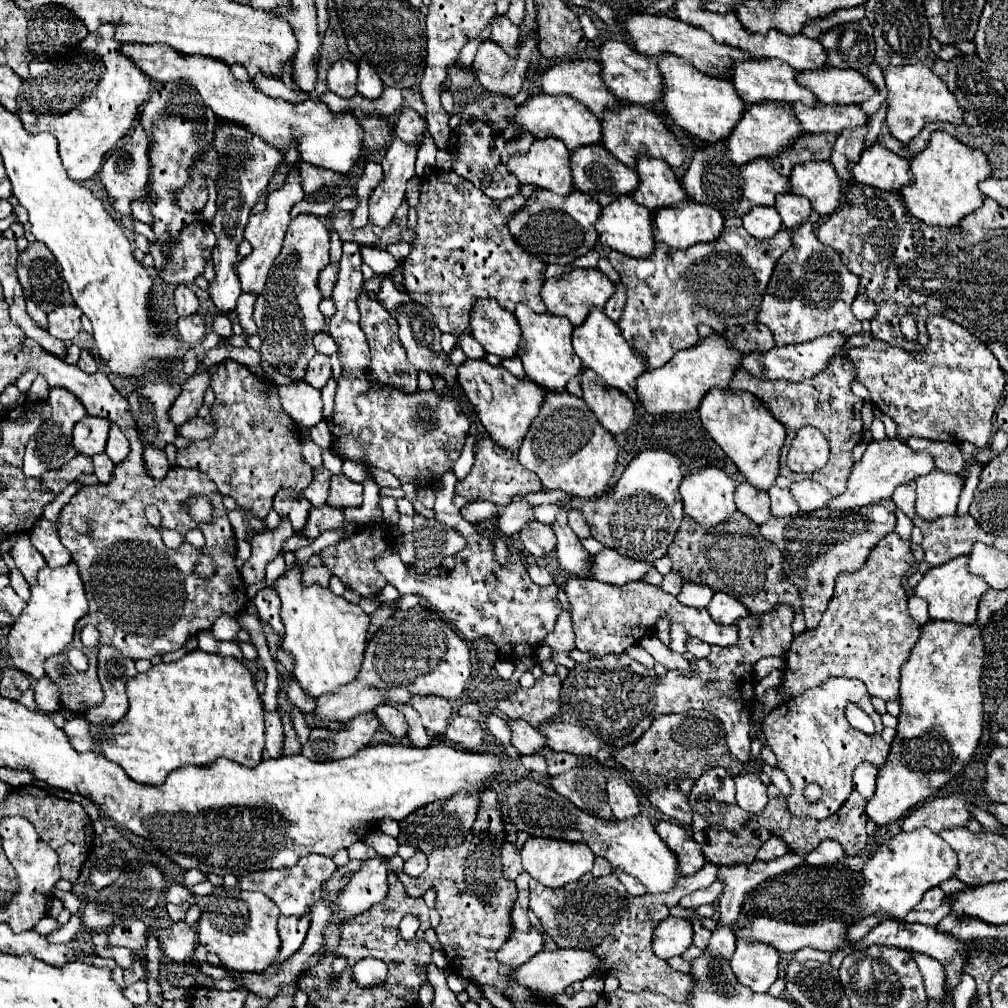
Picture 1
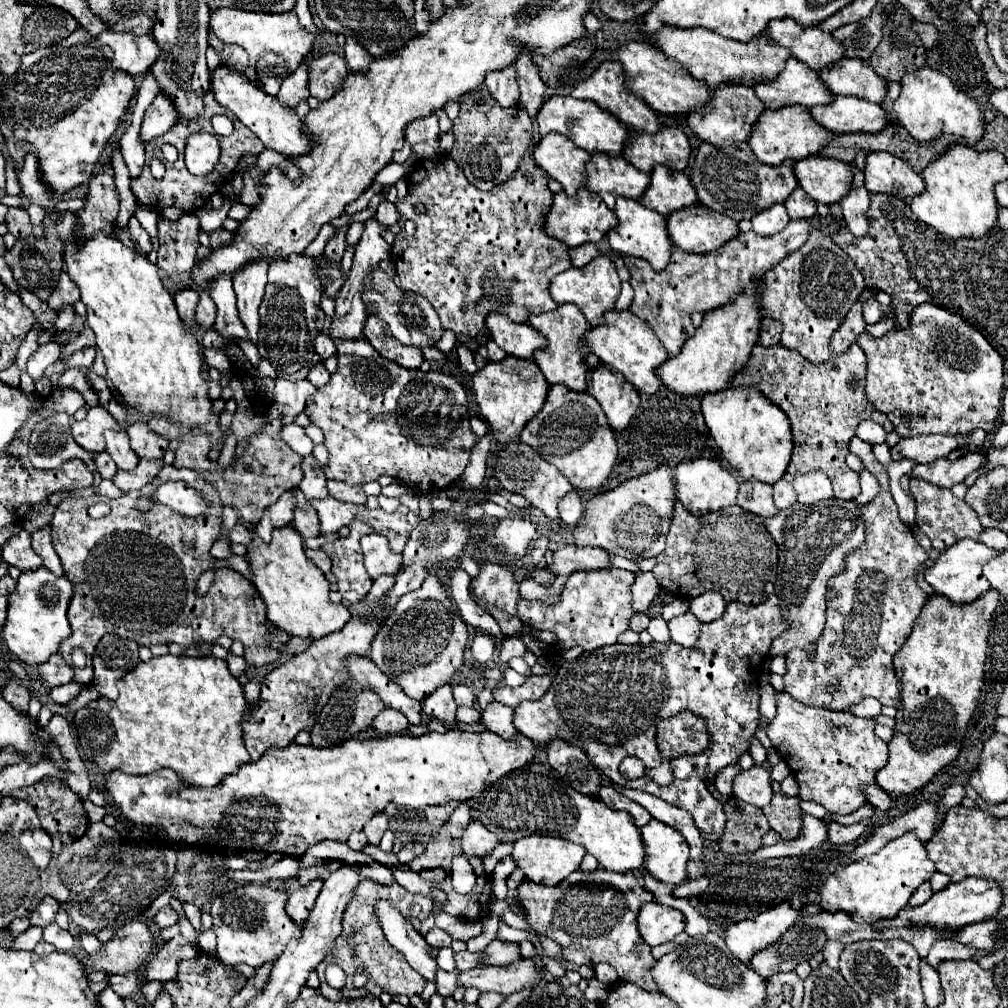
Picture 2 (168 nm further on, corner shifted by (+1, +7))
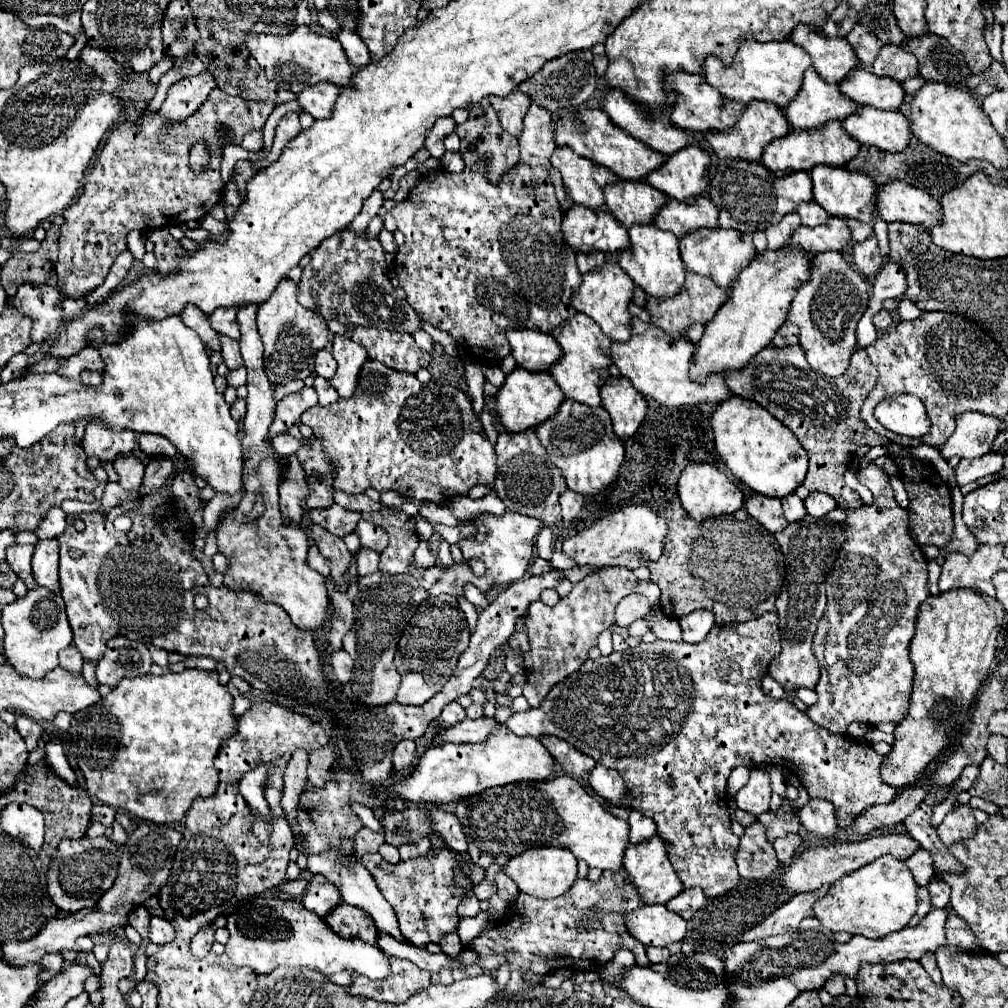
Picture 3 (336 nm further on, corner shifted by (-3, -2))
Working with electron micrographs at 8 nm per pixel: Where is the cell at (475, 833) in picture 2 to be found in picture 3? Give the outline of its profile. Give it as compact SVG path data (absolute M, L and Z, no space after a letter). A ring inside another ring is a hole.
M428 808L428 814L432 816L432 832L444 836L446 844L456 852L466 852L468 840L464 836L462 824L452 812L446 812L442 808Z

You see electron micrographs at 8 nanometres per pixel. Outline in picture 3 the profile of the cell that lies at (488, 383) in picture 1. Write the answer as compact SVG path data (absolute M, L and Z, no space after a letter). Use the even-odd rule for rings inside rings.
M516 368L514 372L510 372L506 376L504 386L498 390L496 410L498 410L498 416L500 416L502 424L506 426L506 430L522 432L526 428L534 428L534 426L542 424L544 420L548 420L550 416L554 416L558 406L564 402L564 398L566 396L560 392L560 388L556 388L556 384L552 384L552 376L548 376L548 372L528 372L524 368Z

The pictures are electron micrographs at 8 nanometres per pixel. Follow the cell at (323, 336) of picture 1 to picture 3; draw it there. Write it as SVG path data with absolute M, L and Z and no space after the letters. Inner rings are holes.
M320 350L316 354L316 366L314 366L314 374L322 376L326 380L330 380L336 374L336 360L332 358L332 354L328 350Z

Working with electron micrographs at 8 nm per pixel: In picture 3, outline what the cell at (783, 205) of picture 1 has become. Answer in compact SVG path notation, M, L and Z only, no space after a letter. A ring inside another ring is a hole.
M814 200L800 204L796 212L800 214L804 226L820 226L820 224L824 224L830 218L830 214L820 204L816 204Z

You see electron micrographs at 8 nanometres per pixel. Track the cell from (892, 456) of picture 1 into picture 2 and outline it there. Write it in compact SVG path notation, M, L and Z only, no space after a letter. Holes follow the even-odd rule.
M916 435L910 439L902 439L892 447L892 459L902 461L910 459L916 463L932 463L934 459L948 457L956 447L966 447L966 435Z

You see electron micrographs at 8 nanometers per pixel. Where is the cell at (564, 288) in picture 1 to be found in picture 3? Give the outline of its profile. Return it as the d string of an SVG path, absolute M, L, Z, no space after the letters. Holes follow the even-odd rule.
M604 262L600 268L582 276L582 286L574 292L572 306L578 312L590 316L602 328L602 332L614 342L626 342L632 330L632 314L628 312L628 306L632 302L634 288L636 284L632 284L630 276L618 264Z

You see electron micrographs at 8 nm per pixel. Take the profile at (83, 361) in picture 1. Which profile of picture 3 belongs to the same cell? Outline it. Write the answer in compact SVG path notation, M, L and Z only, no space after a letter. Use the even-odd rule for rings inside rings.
M88 346L82 352L78 352L78 354L74 354L72 358L66 360L66 376L72 376L72 374L76 376L82 370L98 370L98 372L104 370L104 362L100 358L98 348Z

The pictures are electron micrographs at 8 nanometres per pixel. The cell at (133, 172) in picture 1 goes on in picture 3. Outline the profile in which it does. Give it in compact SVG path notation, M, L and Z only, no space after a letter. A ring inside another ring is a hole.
M208 70L200 72L198 76L184 78L170 86L166 100L160 108L160 114L168 120L184 120L200 108L200 104L208 98L208 94L214 88L216 88L216 78Z

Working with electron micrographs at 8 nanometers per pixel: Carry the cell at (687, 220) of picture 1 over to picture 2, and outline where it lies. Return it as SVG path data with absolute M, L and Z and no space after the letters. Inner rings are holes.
M702 203L670 213L666 217L666 229L674 245L692 253L710 253L738 235L734 219L720 215Z

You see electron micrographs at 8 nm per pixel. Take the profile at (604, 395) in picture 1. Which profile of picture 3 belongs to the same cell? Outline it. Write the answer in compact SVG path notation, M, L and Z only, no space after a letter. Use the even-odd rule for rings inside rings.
M624 376L610 378L602 386L600 396L602 396L604 408L612 416L614 432L618 434L618 438L626 440L634 436L648 412L646 398Z

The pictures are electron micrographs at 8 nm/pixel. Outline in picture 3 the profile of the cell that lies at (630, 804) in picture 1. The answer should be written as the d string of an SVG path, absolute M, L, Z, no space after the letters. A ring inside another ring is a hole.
M630 810L630 842L632 844L642 844L646 840L650 840L656 834L656 824L652 818L640 814L638 810Z

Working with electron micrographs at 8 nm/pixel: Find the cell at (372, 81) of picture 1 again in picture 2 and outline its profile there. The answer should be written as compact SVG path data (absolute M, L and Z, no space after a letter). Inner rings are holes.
M346 39L344 57L346 57L348 69L350 69L352 73L366 73L366 71L368 71L368 65L372 63L370 53L368 53L364 47L360 47L358 43L354 43L352 39Z

